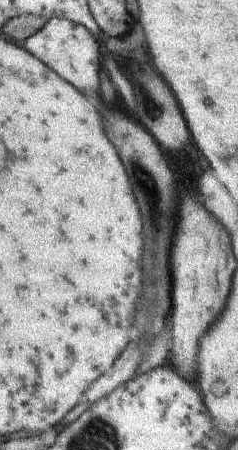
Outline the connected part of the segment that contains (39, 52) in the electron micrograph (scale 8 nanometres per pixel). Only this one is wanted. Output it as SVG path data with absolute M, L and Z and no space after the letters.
M51 18L45 21L43 27L27 37L25 47L35 55L38 60L42 60L48 68L51 68L63 81L72 85L75 89L83 91L85 95L91 89L99 95L99 78L97 60L101 42L87 31L81 24L73 23L71 20L61 18Z

